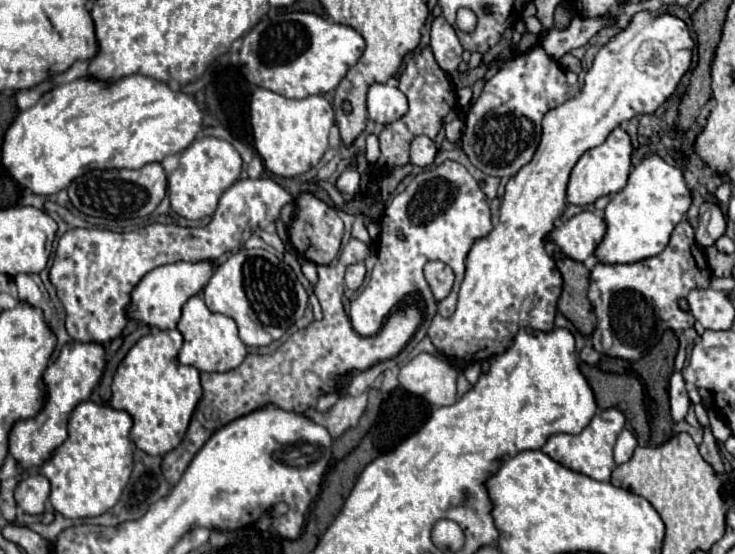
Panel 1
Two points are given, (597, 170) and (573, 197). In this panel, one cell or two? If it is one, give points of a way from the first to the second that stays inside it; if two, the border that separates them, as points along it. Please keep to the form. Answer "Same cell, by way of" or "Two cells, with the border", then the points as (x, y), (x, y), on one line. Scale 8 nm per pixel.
Same cell, by way of (584, 199)

